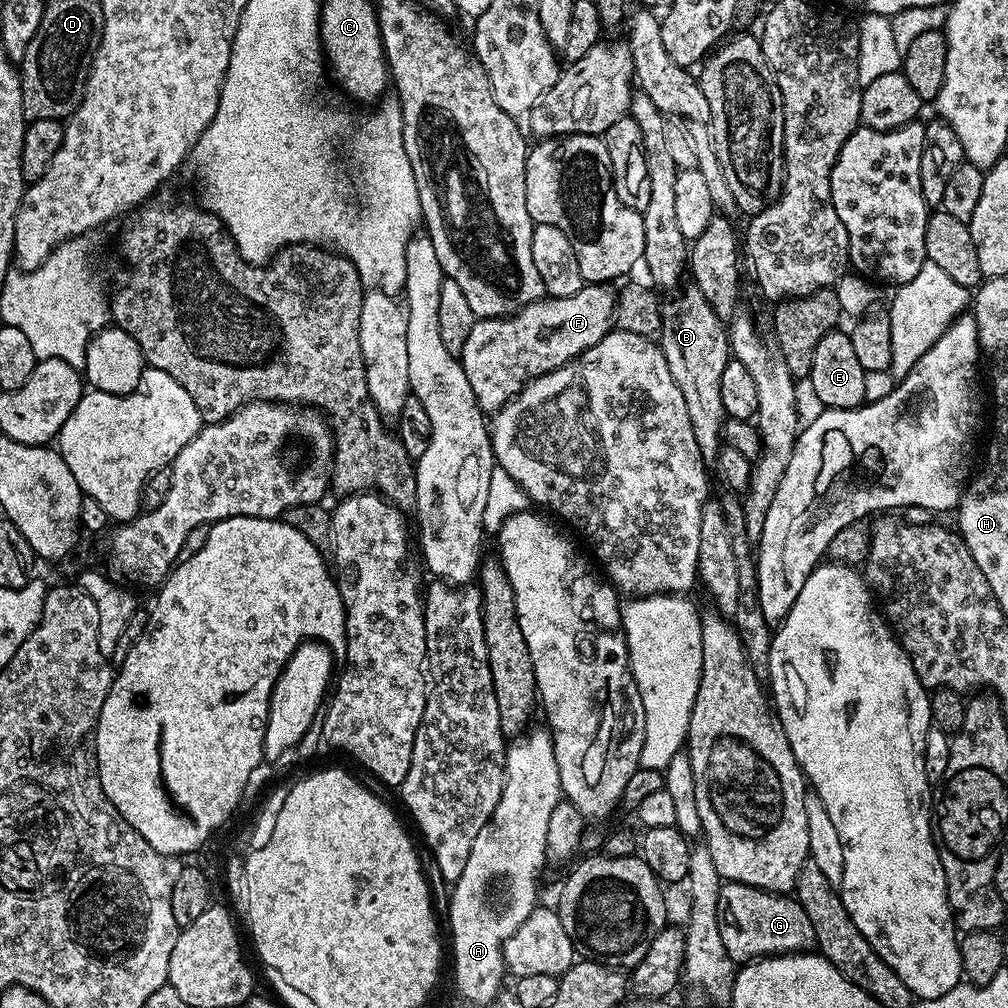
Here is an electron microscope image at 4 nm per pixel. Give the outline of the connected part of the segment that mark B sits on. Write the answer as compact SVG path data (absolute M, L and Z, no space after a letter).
M691 282L679 289L673 300L665 299L660 306L662 326L658 343L666 358L666 366L670 366L670 375L678 382L678 390L682 390L682 399L686 402L686 410L690 413L690 426L694 426L694 439L698 441L698 450L706 462L715 461L722 447L724 434L724 407L722 406L722 370L726 370L730 359L728 328L725 321L720 320L714 310L710 310L710 302L706 302L702 290Z

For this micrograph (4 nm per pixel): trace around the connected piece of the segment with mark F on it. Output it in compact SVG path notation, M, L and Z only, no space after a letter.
M585 283L578 294L569 296L548 296L536 300L530 306L518 310L512 316L495 316L477 319L475 326L466 338L466 346L458 354L462 370L466 370L466 379L470 381L470 390L474 390L478 406L485 414L495 414L523 390L534 378L547 372L558 370L581 356L590 346L602 342L607 332L613 331L616 314L617 293L611 292L608 284Z

